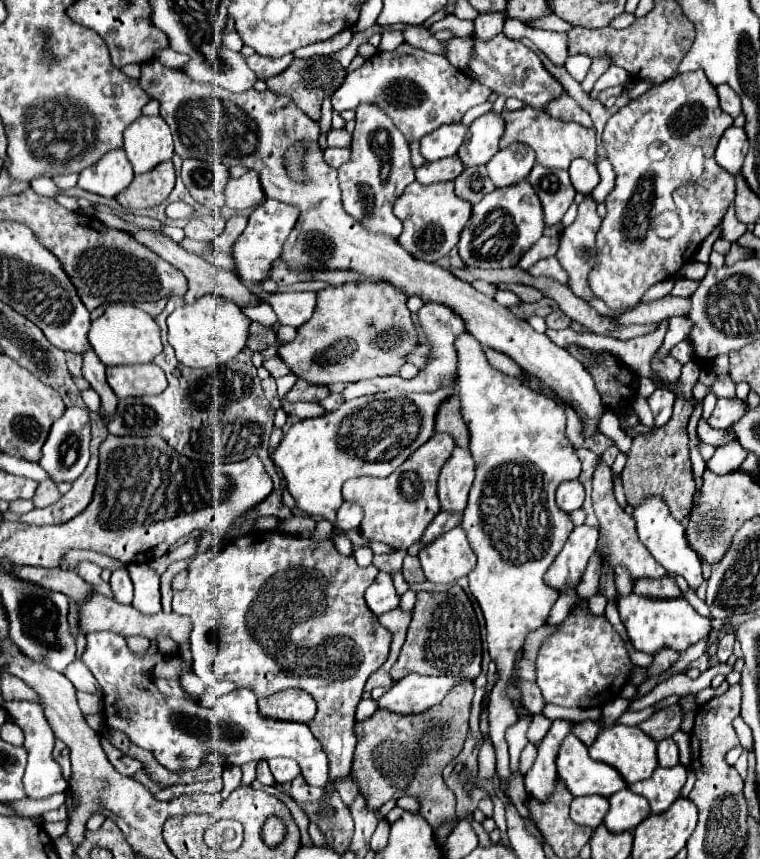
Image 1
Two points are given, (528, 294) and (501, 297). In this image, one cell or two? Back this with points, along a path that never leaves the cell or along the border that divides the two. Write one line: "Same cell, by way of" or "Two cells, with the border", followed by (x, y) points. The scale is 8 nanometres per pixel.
Two cells, with the border (498, 290), (512, 291), (512, 293), (515, 293), (518, 296), (520, 302)

